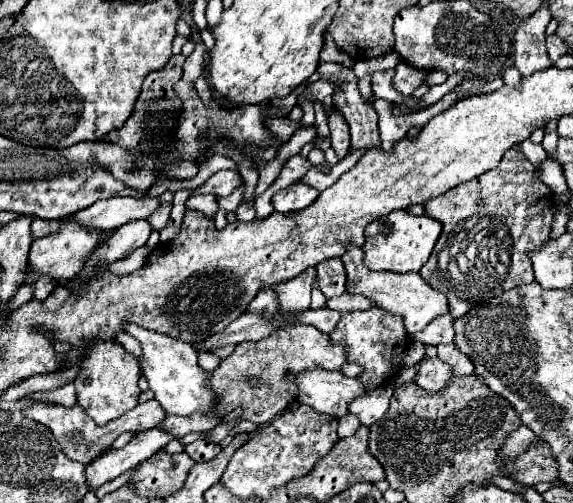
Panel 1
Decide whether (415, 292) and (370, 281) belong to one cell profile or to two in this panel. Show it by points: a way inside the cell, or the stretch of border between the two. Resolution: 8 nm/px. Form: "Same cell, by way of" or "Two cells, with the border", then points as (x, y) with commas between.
Same cell, by way of (392, 290)

